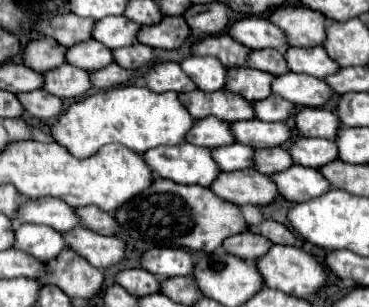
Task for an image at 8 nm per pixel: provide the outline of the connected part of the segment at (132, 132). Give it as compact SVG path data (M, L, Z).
M117 86L73 102L51 126L51 136L75 158L89 158L101 146L111 142L119 142L137 154L163 144L175 146L183 142L191 126L193 118L183 106L179 106L175 92L157 94L145 86Z

